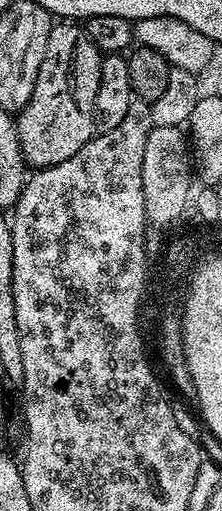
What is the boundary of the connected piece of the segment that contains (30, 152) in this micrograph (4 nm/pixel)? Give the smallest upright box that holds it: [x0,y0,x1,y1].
[17,20,103,167]

